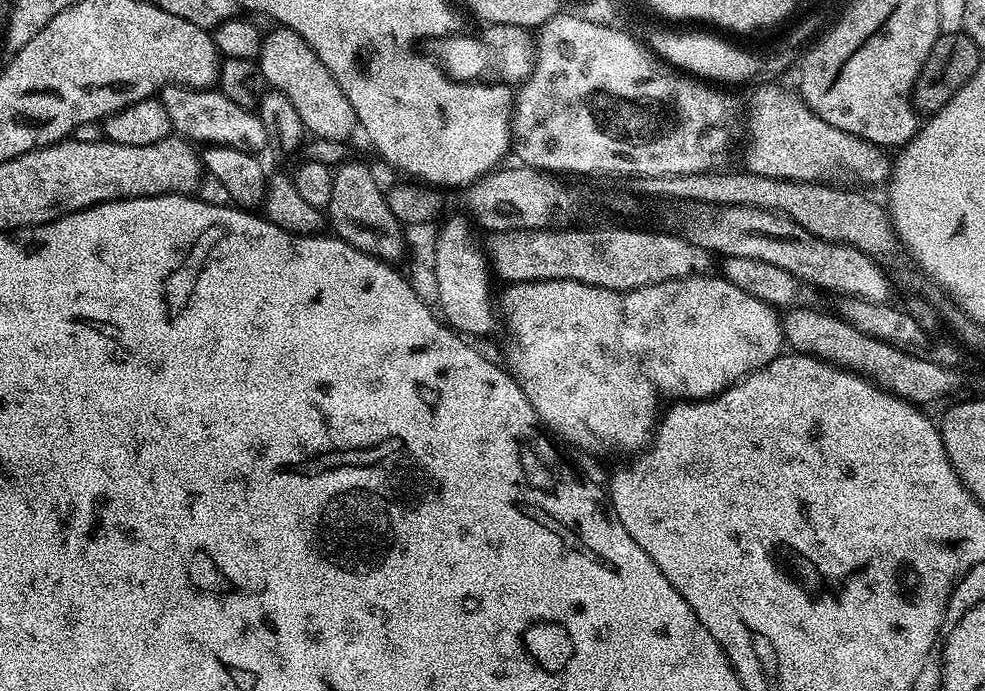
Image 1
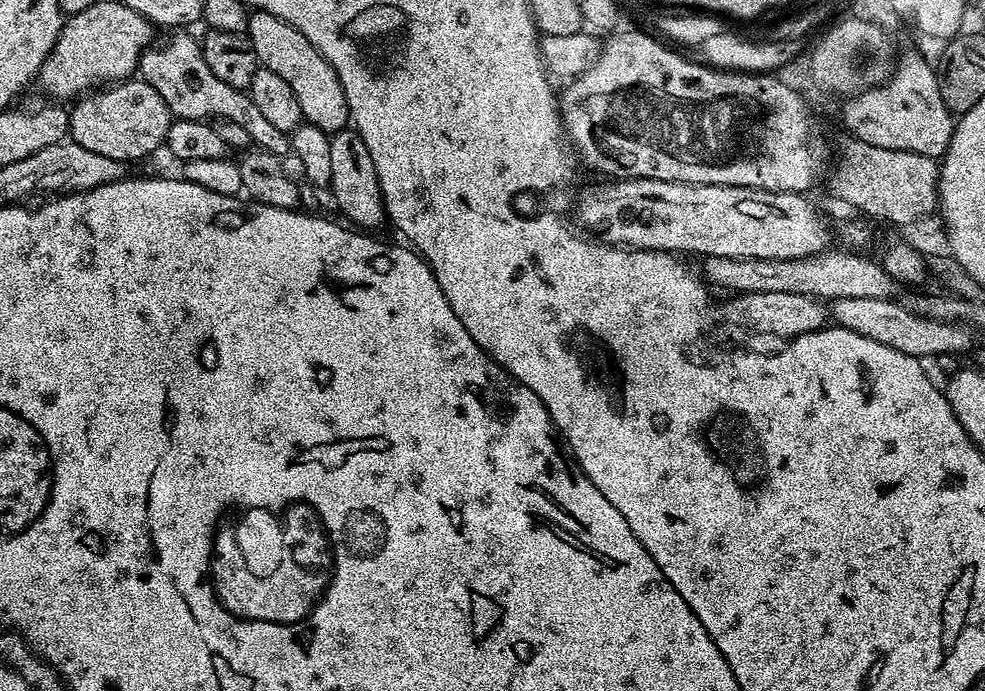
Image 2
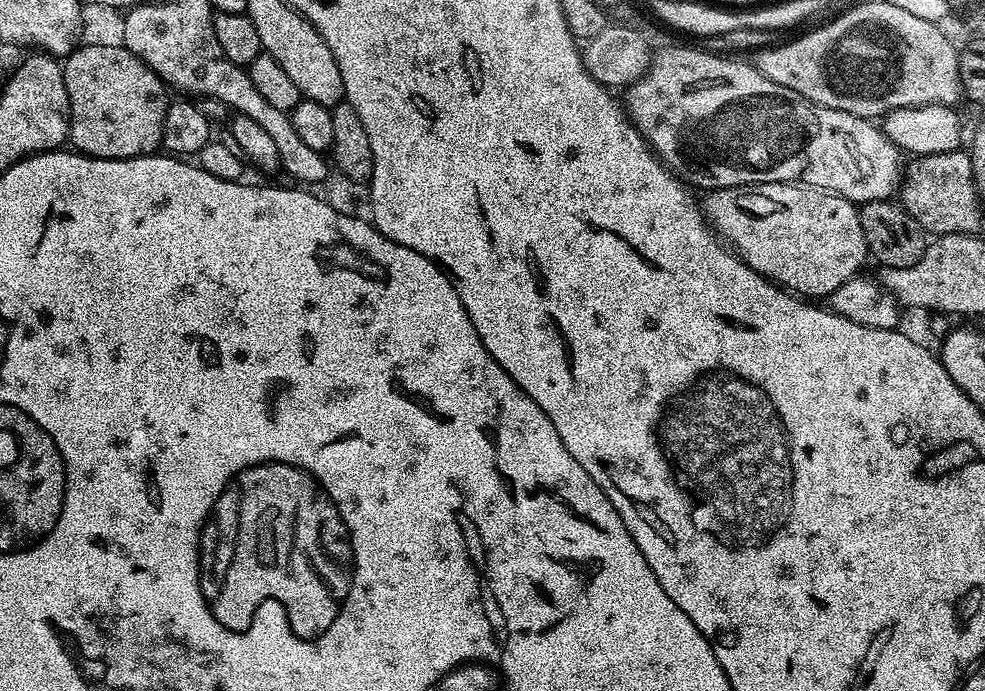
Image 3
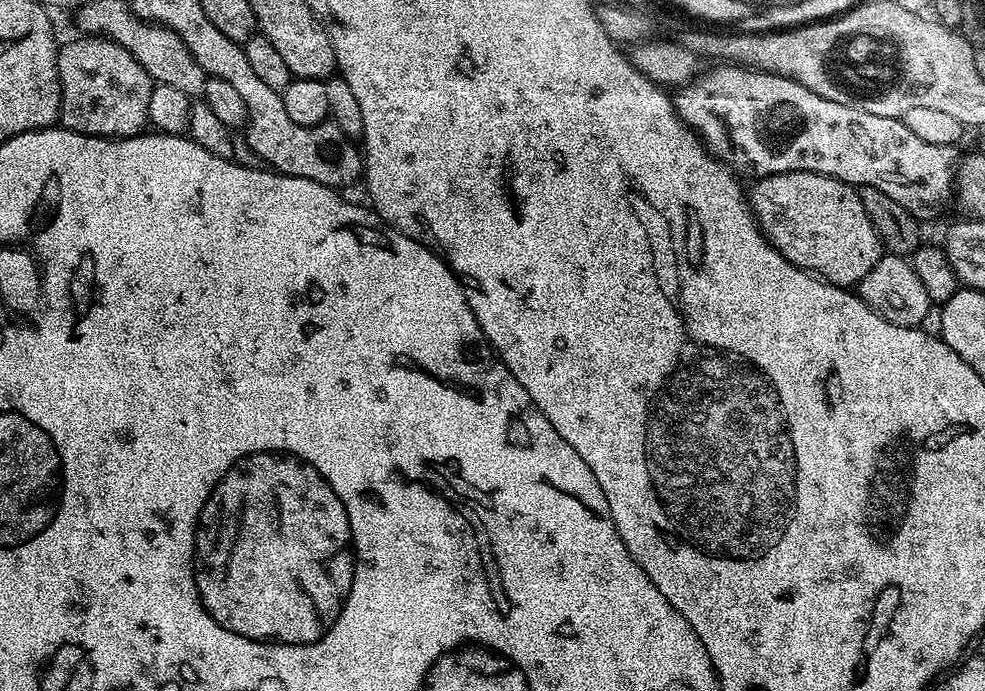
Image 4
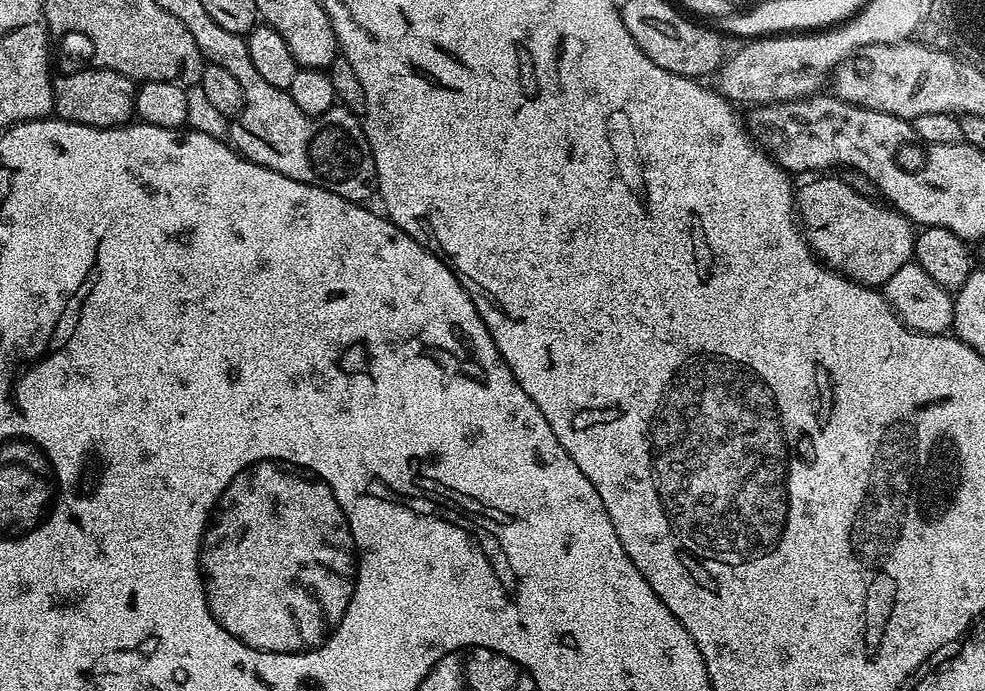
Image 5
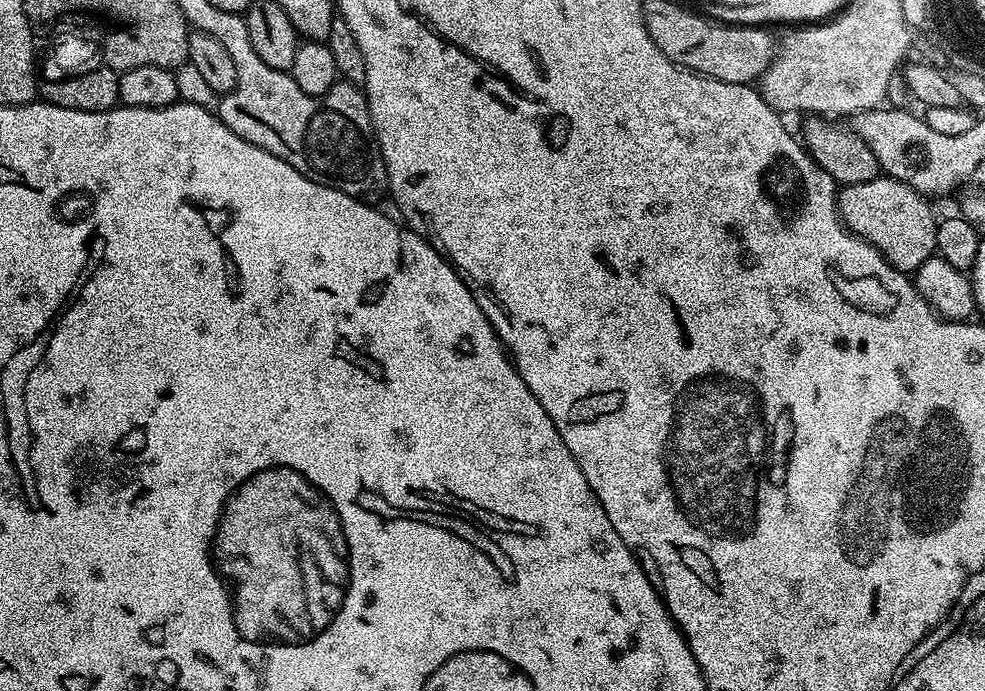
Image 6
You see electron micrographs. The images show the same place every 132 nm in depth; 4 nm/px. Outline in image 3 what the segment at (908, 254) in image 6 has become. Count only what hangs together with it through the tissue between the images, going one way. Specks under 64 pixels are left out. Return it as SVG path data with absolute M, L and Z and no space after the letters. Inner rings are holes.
M770 182L769 184L747 184L741 188L718 188L709 191L705 196L708 197L703 197L702 200L704 214L717 237L719 237L721 241L731 245L736 255L739 256L744 263L750 265L758 274L762 274L767 280L771 280L773 284L779 284L781 288L793 294L799 294L804 298L827 298L834 290L838 290L838 286L842 286L847 280L851 280L853 276L857 275L857 273L863 269L860 267L863 266L864 259L869 259L870 255L866 238L862 232L862 222L859 221L859 207L853 204L851 200L837 196L835 192L822 192L818 188L810 188L799 182L793 182L791 184Z

